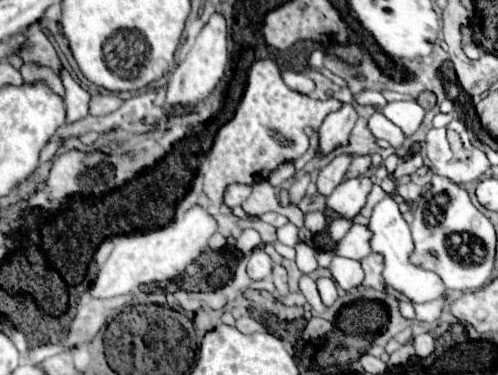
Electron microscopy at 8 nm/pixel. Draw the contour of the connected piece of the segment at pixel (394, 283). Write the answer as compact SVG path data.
M385 198L381 200L373 214L371 214L371 222L369 222L369 230L373 232L373 240L371 240L371 248L373 252L379 252L385 256L385 270L383 270L383 280L387 286L401 290L403 294L407 294L413 302L429 302L435 300L443 294L443 282L437 274L429 272L429 270L421 270L417 266L413 266L409 262L409 254L413 250L413 240L411 240L411 230L407 226L407 222L403 220L397 202L393 198Z

